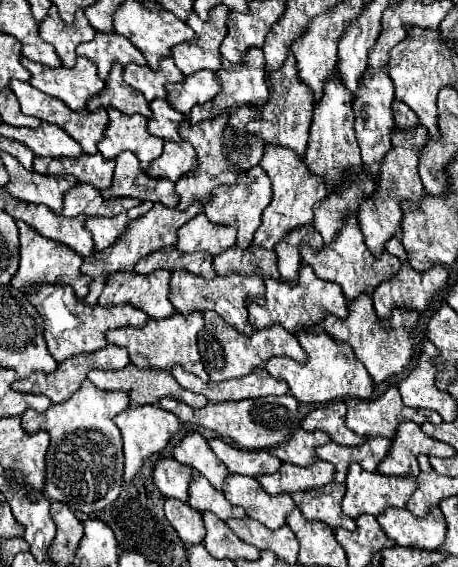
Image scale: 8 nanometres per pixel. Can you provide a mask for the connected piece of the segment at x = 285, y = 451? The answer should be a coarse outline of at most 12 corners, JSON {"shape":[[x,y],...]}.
{"shape":[[298,428],[270,452],[282,462],[308,468],[316,448],[330,442],[326,432]]}

